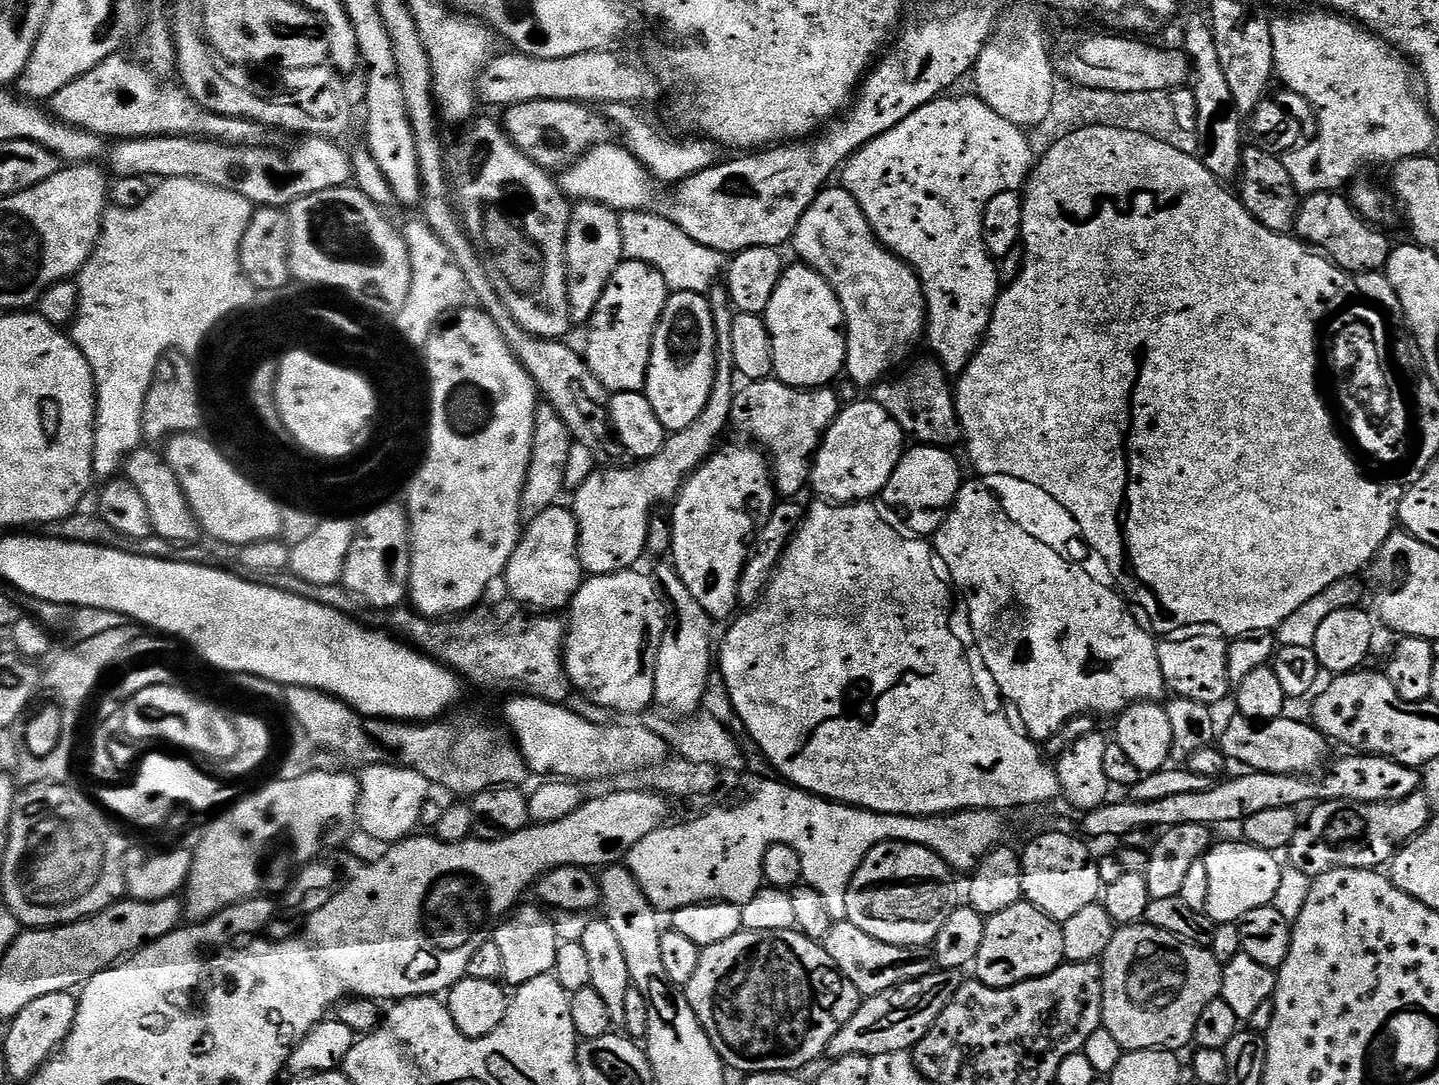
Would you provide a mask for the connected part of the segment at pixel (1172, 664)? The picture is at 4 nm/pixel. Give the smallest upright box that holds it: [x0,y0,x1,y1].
[1156,634,1234,706]

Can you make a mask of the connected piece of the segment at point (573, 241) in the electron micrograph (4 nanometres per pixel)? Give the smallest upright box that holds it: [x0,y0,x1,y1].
[564,202,625,326]

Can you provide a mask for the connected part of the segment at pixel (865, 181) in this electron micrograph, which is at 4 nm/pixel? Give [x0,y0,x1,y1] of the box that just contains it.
[842,94,1034,374]

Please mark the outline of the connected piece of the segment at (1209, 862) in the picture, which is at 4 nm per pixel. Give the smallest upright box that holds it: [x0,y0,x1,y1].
[1204,843,1282,926]

